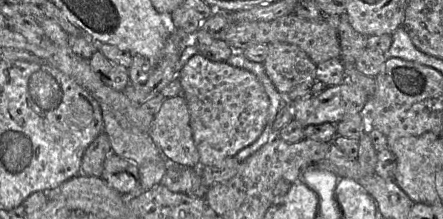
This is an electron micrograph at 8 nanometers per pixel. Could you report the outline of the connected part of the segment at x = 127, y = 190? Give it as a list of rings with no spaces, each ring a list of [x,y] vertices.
[[[114,153],[107,156],[101,178],[110,187],[126,196],[141,191],[139,166],[130,160],[120,158]]]

